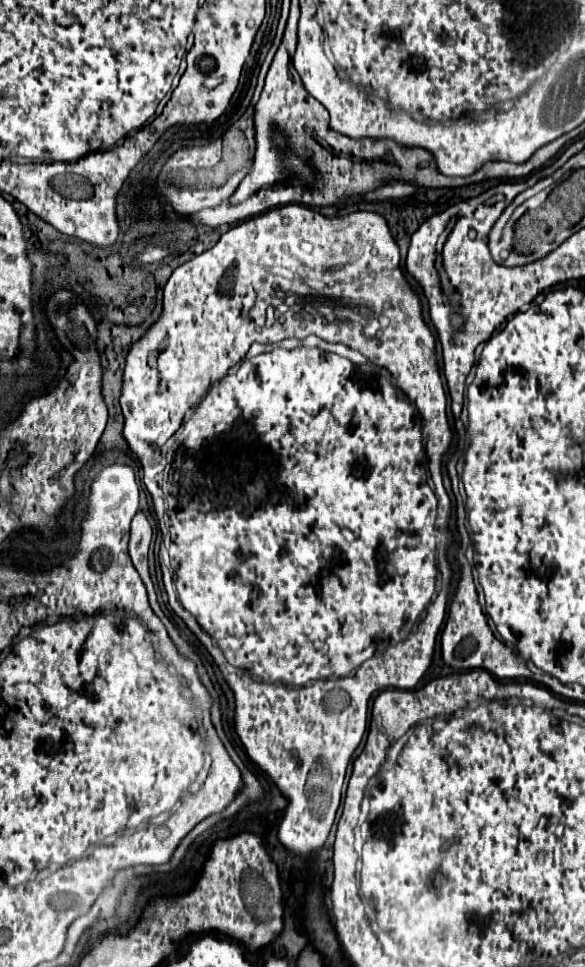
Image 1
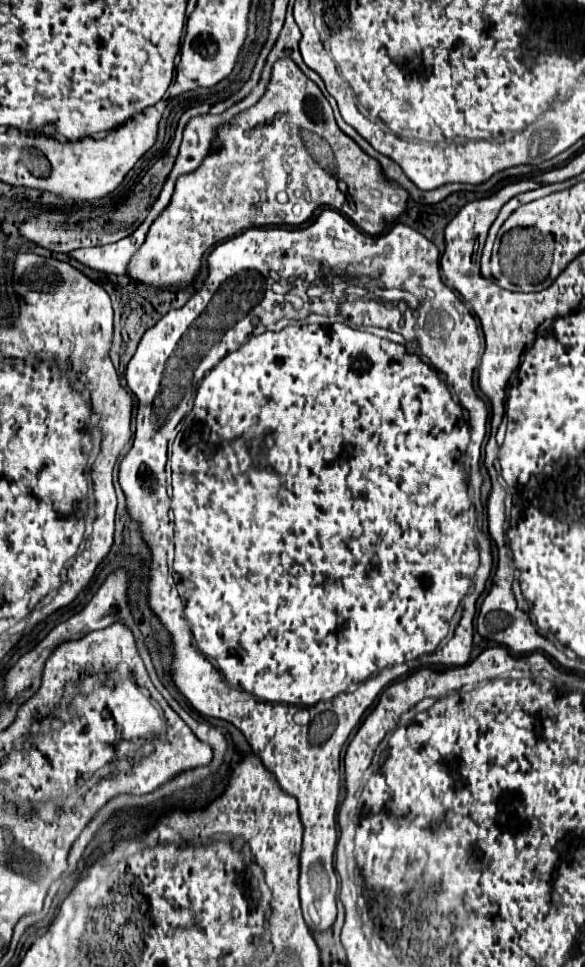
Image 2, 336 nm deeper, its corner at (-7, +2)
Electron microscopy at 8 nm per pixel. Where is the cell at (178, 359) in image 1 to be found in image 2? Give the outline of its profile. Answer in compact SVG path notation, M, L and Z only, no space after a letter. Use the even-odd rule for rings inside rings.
M324 209L324 211L322 211L322 213L320 213L320 215L318 215L318 217L316 217L316 219L314 219L314 221L312 221L312 223L310 223L310 225L306 225L306 227L294 227L294 229L248 229L248 231L244 231L244 233L240 233L240 235L236 235L236 237L232 237L232 239L228 239L228 241L226 241L226 243L220 243L220 245L218 245L218 247L214 247L214 251L212 251L212 253L210 253L210 257L208 257L208 275L206 275L206 279L204 279L204 283L202 283L202 287L200 287L200 289L198 289L198 291L196 291L196 293L194 293L194 295L192 295L192 297L190 297L190 299L188 299L188 303L186 303L186 305L184 305L184 307L180 307L180 309L170 309L170 311L168 311L168 313L166 313L166 315L164 315L164 317L162 317L162 319L160 319L160 321L158 321L158 323L156 323L156 325L154 325L154 327L150 327L150 329L148 329L148 331L146 331L146 333L144 333L144 337L142 337L142 341L140 341L140 345L138 345L138 349L136 349L136 353L134 353L134 357L132 357L132 359L130 359L130 363L128 363L128 369L126 369L126 381L128 381L128 389L130 389L130 391L132 391L132 393L134 393L134 395L136 395L136 399L138 399L138 411L136 411L136 431L135 431L135 433L134 433L134 443L132 443L132 449L130 449L130 451L128 451L128 453L126 453L126 455L124 455L124 457L122 457L122 461L120 461L120 487L122 487L122 489L124 489L124 493L126 493L126 503L128 503L128 511L130 511L130 517L132 517L132 519L136 519L136 521L140 521L140 527L142 527L142 533L144 533L144 539L146 539L146 543L148 543L148 545L150 545L150 549L152 549L152 565L150 565L150 601L148 601L148 603L150 603L150 607L152 607L152 611L154 611L154 613L156 613L156 615L158 615L158 617L160 617L160 621L162 621L162 623L164 623L164 625L166 625L166 627L168 627L168 631L170 631L170 635L172 635L172 639L174 639L174 655L176 655L176 659L174 659L174 663L172 663L172 677L174 677L174 683L176 683L176 685L178 685L178 689L180 689L180 691L182 691L182 695L184 695L184 697L186 697L186 699L188 699L188 701L190 701L190 703L192 703L192 707L194 707L194 709L196 709L196 711L200 711L200 713L202 713L202 715L206 715L206 717L214 717L214 718L218 718L218 719L222 719L222 720L225 720L225 721L228 721L228 722L230 722L230 723L232 723L232 724L233 724L233 725L234 725L234 727L238 727L238 729L240 729L240 731L242 731L242 733L244 733L244 737L246 737L246 741L248 741L248 743L250 743L250 747L252 747L252 751L254 751L254 755L258 755L258 757L260 757L260 761L262 761L262 763L264 763L264 767L266 767L266 769L268 769L268 771L270 771L270 773L272 773L272 775L274 775L274 779L276 779L276 781L278 781L278 785L280 785L280 787L282 787L282 791L286 791L286 793L288 793L288 795L292 795L292 797L296 797L296 801L298 801L298 805L300 805L300 821L302 821L302 825L304 825L304 841L302 841L302 853L300 853L300 901L302 901L302 911L304 911L304 919L306 919L306 923L308 923L308 927L310 927L310 929L314 929L314 931L326 931L326 929L330 929L330 927L332 927L332 923L334 923L334 919L336 919L336 893L338 893L338 877L336 877L336 871L334 871L334 851L336 851L336 843L338 843L338 829L336 829L336 815L338 815L338 805L340 805L340 751L342 751L342 748L343 748L343 747L344 747L344 743L346 743L346 739L348 739L348 735L350 735L350 733L352 733L352 729L354 729L354 727L356 727L356 725L358 725L358 723L360 723L360 719L362 719L362 715L364 715L364 711L366 711L366 709L368 709L368 707L370 707L370 705L372 705L372 703L374 703L374 699L376 699L376 697L378 697L378 695L380 695L380 691L382 691L382 689L384 689L384 685L386 685L386 683L388 683L388 681L392 681L392 679L396 679L396 677L400 677L400 675L406 675L406 673L410 673L410 669L412 669L412 667L410 667L410 663L408 663L408 661L414 661L414 659L416 659L416 657L420 657L420 655L423 655L423 656L424 656L424 659L416 659L416 661L418 661L418 663L416 663L416 665L420 665L420 667L422 667L422 665L438 665L438 663L440 663L440 659L442 659L442 663L444 663L444 667L450 667L450 665L464 665L464 663L466 663L466 661L468 661L468 657L470 657L470 655L471 655L471 651L472 651L472 648L473 648L473 633L474 633L474 624L473 624L473 621L474 621L474 619L475 619L475 616L476 616L476 601L477 601L477 599L478 599L478 595L480 595L480 593L482 593L482 592L483 592L483 591L484 591L484 590L485 590L485 585L486 585L486 579L488 579L488 573L490 573L490 567L492 567L492 557L490 557L490 541L488 541L488 535L486 535L486 533L478 533L478 547L480 547L480 557L478 557L478 549L476 549L476 535L474 535L474 523L476 523L476 515L477 515L477 523L476 523L476 529L477 529L477 531L479 531L479 530L481 530L481 529L482 529L482 526L483 526L483 518L484 518L484 515L485 515L485 513L484 513L484 514L483 514L483 511L485 511L485 507L484 507L484 508L483 508L483 505L481 505L481 504L482 504L482 503L481 503L481 499L480 499L480 497L481 497L481 492L480 492L480 488L481 488L481 485L482 485L482 477L481 477L481 473L480 473L480 468L479 468L479 460L480 460L480 454L481 454L481 447L482 447L482 442L483 442L483 440L484 440L484 437L485 437L485 434L486 434L486 415L488 415L488 411L486 411L486 405L484 405L484 401L482 401L482 399L478 399L478 395L476 395L476 391L474 391L474 387L472 387L472 373L474 373L474 367L476 367L476 365L478 365L478 361L480 361L480 358L481 358L481 355L482 355L482 354L483 354L483 352L484 352L484 346L483 346L483 345L482 345L482 339L481 339L481 336L480 336L480 334L479 334L479 324L478 324L478 321L477 321L477 319L476 319L476 317L474 317L474 315L472 315L472 311L470 311L470 307L468 307L468 305L466 305L466 303L464 303L464 301L460 301L460 297L458 297L458 295L456 295L456 293L454 293L454 291L452 291L452 289L450 289L450 287L446 287L446 285L444 285L444 283L442 283L442 279L440 279L440 267L438 267L438 249L436 249L436 245L434 245L434 243L432 243L432 241L428 241L428 239L426 239L426 237L424 237L424 235L422 235L422 233L418 233L418 231L414 231L414 229L410 229L410 227L408 227L408 225L404 225L404 223L396 223L396 225L394 225L394 227L392 227L392 229L388 229L388 231L384 231L384 233L380 233L380 235L376 235L376 237L372 237L372 235L368 235L368 233L364 233L364 231L362 231L362 229L358 229L358 227L356 227L356 225L354 225L354 223L352 223L352 221L348 221L348 219L346 219L346 217L344 217L344 215L342 215L342 213L338 213L338 211L332 211L332 209ZM292 245L294 245L294 247L292 247ZM308 271L314 271L314 273L316 273L316 279L322 279L322 281L328 281L328 283L330 283L330 281L334 281L334 283L340 283L340 285L328 285L328 291L334 291L334 293L326 293L326 297L324 297L324 291L326 291L326 289L324 289L324 287L322 287L322 285L320 285L320 287L318 287L318 283L312 283L312 279L314 279L314 275L308 275ZM300 275L306 275L306 277L304 277L304 279L300 279L300 299L302 299L302 307L304 307L304 305L306 305L306 301L308 301L308 299L316 299L316 297L318 297L318 299L316 299L316 301L308 301L308 303L310 303L310 305L308 305L308 313L318 313L318 311L324 311L324 315L336 315L336 313L340 313L340 311L342 311L342 317L344 317L344 319L346 319L346 321L348 321L348 323L350 323L350 325L354 325L354 327L382 327L382 329L390 329L390 331L396 331L396 333L400 333L400 335L404 335L404 339L406 339L406 343L412 343L412 341L414 341L414 339L416 339L416 341L418 341L418 347L420 347L420 353L422 353L422 357L426 357L426 359L428 359L428 361L430 361L430 365L432 365L432 367L434 367L434 369L436 369L436 371L438 371L438 373L442 373L442 375L446 375L446 383L448 383L448 385L450 385L450 387L452 387L452 389L454 389L454 393L456 393L456 395L460 395L460 391L462 391L462 407L464 407L464 409L466 409L466 411L468 411L468 425L470 425L470 433L468 433L468 425L466 425L466 419L464 419L464 413L462 413L462 407L460 407L460 405L458 405L458 403L456 403L456 401L454 401L454 399L452 399L452 393L450 393L450 389L448 389L448 385L446 385L446 383L444 383L444 379L442 379L442 377L440 377L440 375L438 375L438 373L436 373L436 371L434 371L434 369L432 369L432 367L430 367L430 365L428 365L428 363L424 363L424 361L422 361L422 359L420 359L420 357L418 357L418 355L416 355L416 353L412 353L412 351L410 351L410 349L408 349L408 347L406 347L406 345L398 345L398 343L390 343L390 341L388 341L388 339L380 339L380 337L376 337L376 335L370 335L370 333L362 333L362 331L358 331L358 329L350 329L350 327L346 327L346 325L336 325L336 323L334 323L334 325L326 325L326 327L322 327L322 325L302 325L302 327L284 327L284 329L282 329L282 331L276 331L276 333L274 333L274 331L268 331L268 329L270 329L270 327L272 327L272 325L274 325L274 323L276 323L276 303L272 303L272 299L260 299L260 295L264 295L264 291L268 291L268 287L272 287L272 283L276 283L276 281L278 281L278 279L282 279L282 277L284 277L284 279L290 279L290 277L300 277ZM346 275L348 275L348 277L346 277ZM378 277L380 277L380 279L378 279ZM380 281L382 281L382 283L380 283ZM392 287L394 287L394 289L392 289ZM244 295L256 295L256 299L244 299ZM320 295L322 295L322 297L320 297ZM418 301L420 301L420 303L418 303ZM242 305L244 305L244 307L242 307ZM232 325L233 325L233 326L232 326ZM264 331L266 331L266 333L264 333ZM260 333L262 333L262 335L260 335ZM350 335L352 335L352 337L354 337L354 339L352 339L352 341L350 341ZM366 363L370 363L370 365L368 365L368 367L366 367ZM366 369L368 369L368 373L366 373ZM208 371L210 371L210 373L208 373ZM202 381L204 381L204 383L202 383ZM200 383L202 383L202 385L200 385ZM198 387L200 387L200 391L198 391ZM350 387L352 387L352 389L350 389ZM352 391L354 391L354 395L352 395ZM194 393L196 393L196 395L194 395ZM192 397L194 397L194 401L192 401L192 407L188 407L188 403L190 403L190 399L192 399ZM188 409L190 409L190 411L188 411ZM186 411L188 411L188 413L186 413ZM180 421L182 421L182 423L180 423ZM178 425L180 425L180 431L178 431ZM176 435L178 435L178 437L176 437ZM174 437L176 437L176 441L174 441ZM172 441L174 441L174 443L172 443ZM468 441L470 441L470 445L468 445ZM170 443L172 443L172 447L170 447L170 453L168 453L168 457L170 457L170 455L172 455L172 456L171 456L171 458L170 458L170 462L171 462L171 469L172 469L172 487L174 487L174 495L172 495L172 511L174 511L174 513L172 513L172 517L170 517L170 493L168 493L168 487L170 487L170 471L168 471L168 459L166 459L166 447L168 447L168 445L170 445ZM466 445L468 445L468 447L467 447L467 450L466 450ZM464 451L466 451L466 453L465 453L465 464L466 464L466 467L468 467L468 469L469 469L469 471L468 471L468 483L466 483L466 473L464 473ZM382 461L386 461L386 463L382 463ZM384 465L386 465L386 469L388 469L388 471L384 471ZM468 486L469 486L469 490L470 490L470 493L471 493L471 499L472 499L472 501L470 501L470 497L468 497ZM472 503L473 503L473 505L472 505ZM368 507L370 507L370 509L368 509ZM474 507L475 507L475 509L476 509L476 513L474 513ZM198 509L200 509L200 511L198 511ZM366 537L368 537L368 539L366 539ZM172 547L174 547L174 561L172 561ZM478 563L480 563L480 565L479 565L479 567L478 567ZM172 567L174 567L174 571L172 571ZM410 567L412 567L412 569L410 569ZM476 569L477 569L477 570L476 570ZM474 573L475 573L475 576L474 576ZM174 575L176 575L176 579L174 579ZM176 581L178 581L178 583L180 583L180 587L178 587L178 591L180 591L180 595L178 595L178 591L176 591ZM472 581L474 581L474 585L472 585ZM470 585L472 585L472 591L468 591L468 589L470 589ZM466 593L468 593L468 595L466 595ZM464 595L466 595L466 597L465 597L465 598L464 598L464 599L463 599L463 600L462 600L462 602L461 602L461 606L462 606L462 607L463 607L463 611L462 611L462 616L461 616L461 619L460 619L460 621L459 621L459 623L458 623L458 625L457 625L457 627L456 627L456 631L454 631L454 637L452 637L452 639L450 639L450 641L448 641L448 643L444 643L444 640L442 640L442 639L444 639L444 637L446 637L446 635L448 635L448 625L450 625L450 619L452 619L452 615L454 615L454 613L456 613L456 609L458 609L458 603L460 603L460 599L462 599L462 597L464 597ZM180 599L182 599L182 601L180 601ZM184 615L186 615L186 619L184 619ZM186 621L188 621L188 623L186 623ZM188 627L190 627L190 631L188 631ZM190 633L192 633L192 635L190 635ZM192 637L194 637L194 639L192 639ZM194 641L196 641L196 643L194 643ZM440 641L441 641L441 642L440 642ZM438 643L440 643L440 644L439 644L439 645L438 645ZM445 644L446 644L446 649L440 649L440 648L441 648L441 647L443 647L443 646L444 646L444 645L445 645ZM196 647L198 647L198 649L200 649L200 651L196 651ZM436 647L438 647L438 649L436 649ZM458 647L460 647L460 649L458 649ZM434 649L436 649L436 651L434 651ZM432 651L433 651L433 652L434 652L434 653L433 653L433 652L432 652ZM456 651L460 651L460 653L456 653ZM200 653L202 653L202 655L200 655ZM424 653L426 653L426 654L424 654ZM430 654L432 654L432 655L430 655ZM204 655L208 655L208 657L204 657ZM208 659L210 659L210 661L208 661ZM214 663L216 663L216 665L214 665ZM396 663L402 663L402 665L396 665ZM394 665L396 665L396 667L394 667ZM386 667L388 667L388 669L386 669ZM384 669L386 669L386 671L384 671ZM220 671L224 671L224 675L222 675L222 673L220 673ZM376 673L380 673L380 675L376 675ZM372 675L376 675L376 679L368 679L368 677L372 677ZM366 679L368 679L368 683L362 683L362 681L366 681ZM384 679L386 679L386 683L384 683ZM226 681L228 681L228 683L226 683ZM358 683L360 683L360 687L356 687L356 685L358 685ZM350 689L352 689L352 691L350 691ZM340 691L344 691L344 695L340 695L340 699L332 699L332 697L334 697L334 695L338 695L338 693L340 693ZM328 699L332 699L332 703L318 703L318 701L328 701ZM312 705L316 705L316 707L312 707ZM298 707L306 707L306 709L308 709L308 711L310 711L310 715L312 715L312 721L310 721L310 723L308 723L308 725L296 725L296 723L294 723L294 719L292 719L292 717L294 717L294 713L296 713L296 711L298 711Z

